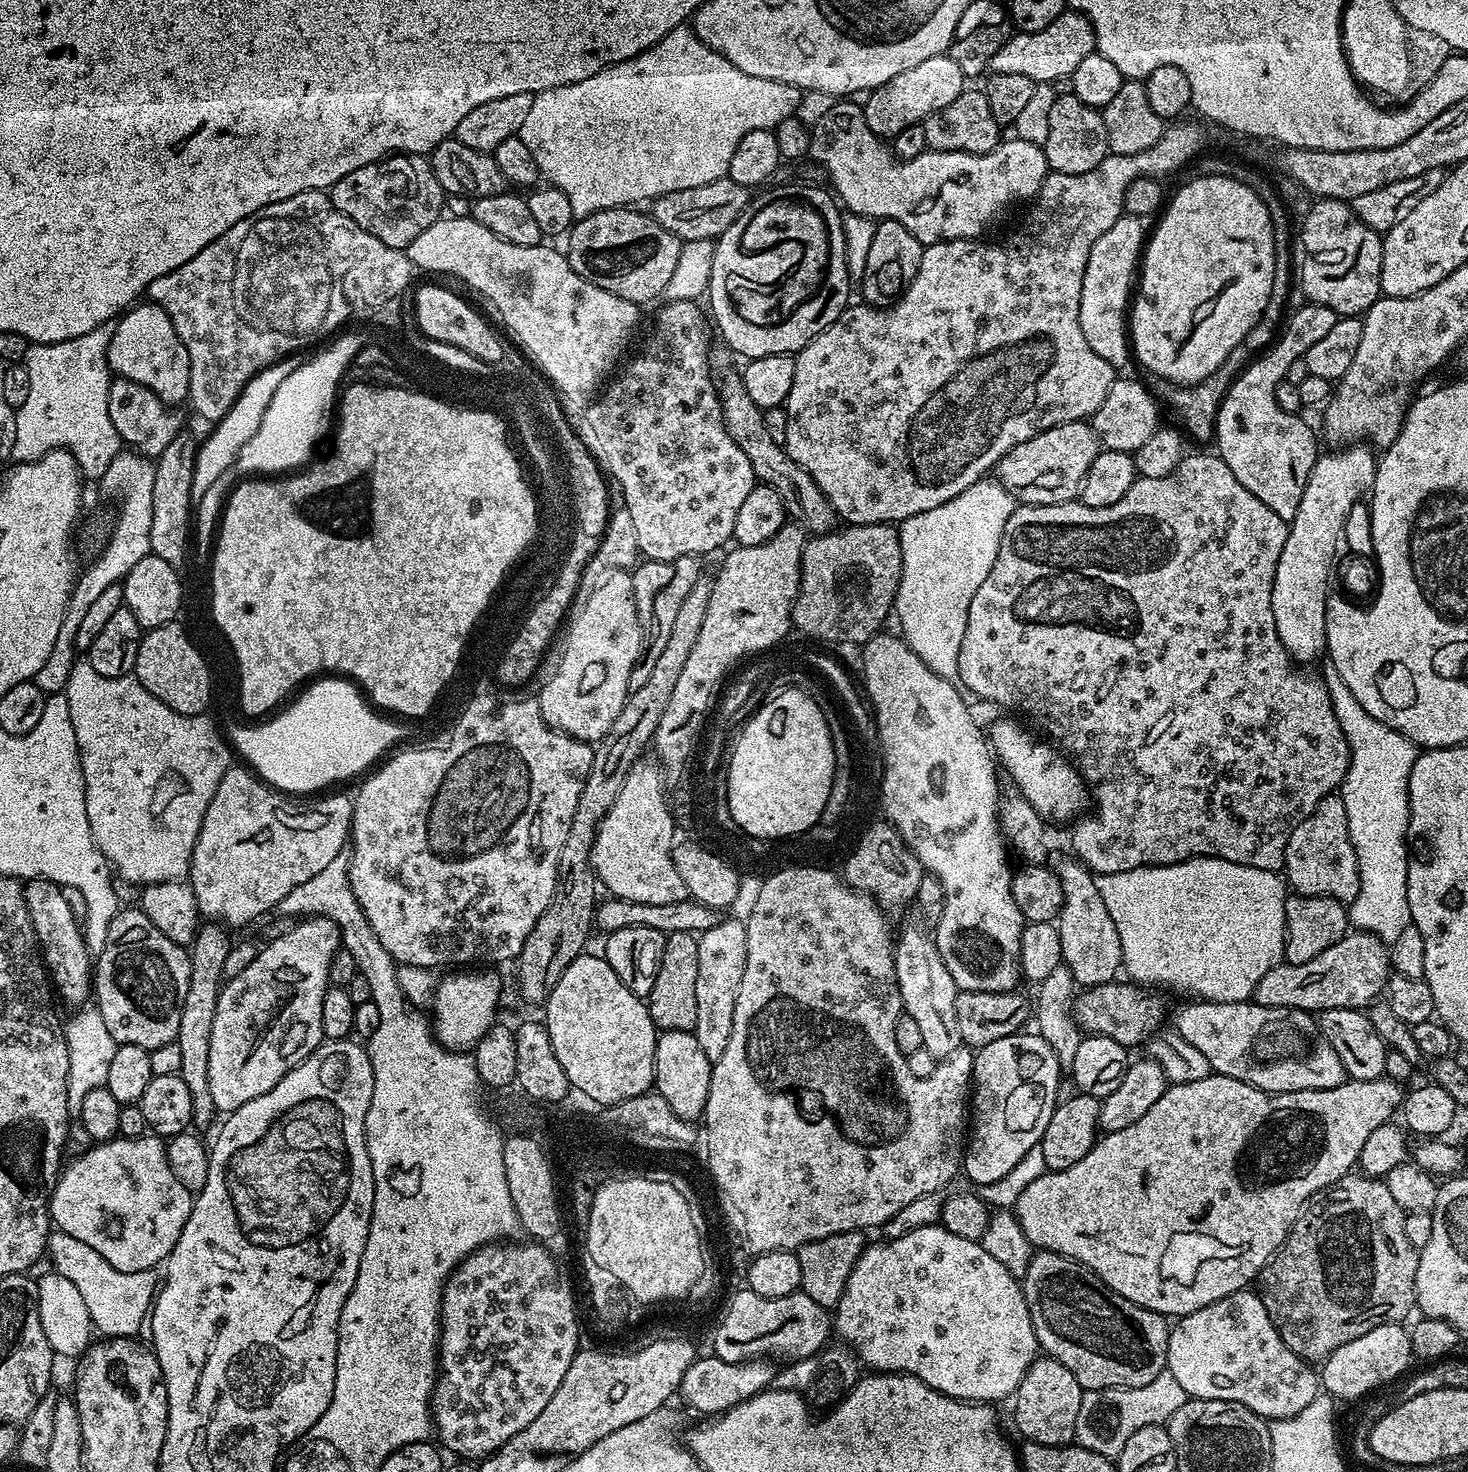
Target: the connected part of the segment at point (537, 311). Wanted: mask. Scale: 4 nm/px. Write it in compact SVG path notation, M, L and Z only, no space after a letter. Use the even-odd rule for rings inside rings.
M464 215L456 216L453 220L441 218L434 221L430 226L426 226L426 230L422 230L422 234L418 234L418 238L414 238L414 242L408 244L406 255L419 271L421 268L424 272L441 272L444 276L453 276L456 280L465 280L478 295L485 296L496 307L496 312L500 315L501 322L516 335L517 342L515 341L515 343L522 349L523 355L558 389L558 396L562 401L565 413L569 417L576 418L585 412L588 409L588 405L596 399L602 385L605 383L604 375L611 370L612 363L623 354L624 347L628 344L628 339L635 334L636 323L640 320L641 309L637 305L630 303L626 298L618 298L618 294L610 294L610 290L602 290L598 286L591 284L586 278L582 278L570 266L568 257L563 251L555 252L552 248L544 247L543 243L538 243L534 246L514 246L514 242L506 242L502 238L490 234L490 230L486 230L486 226L478 226L478 222L474 222L467 215Z

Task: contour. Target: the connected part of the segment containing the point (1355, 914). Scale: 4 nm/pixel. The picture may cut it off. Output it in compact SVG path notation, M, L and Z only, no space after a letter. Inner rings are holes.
M1328 662L1322 673L1324 687L1334 706L1334 718L1342 726L1350 750L1350 764L1340 783L1338 794L1346 806L1346 822L1358 858L1360 885L1358 898L1347 905L1348 923L1353 929L1374 934L1379 940L1390 942L1412 923L1410 902L1406 898L1408 873L1408 783L1410 770L1418 755L1418 745L1398 734L1386 722L1370 718L1362 702L1354 698L1350 686L1342 682L1342 674Z

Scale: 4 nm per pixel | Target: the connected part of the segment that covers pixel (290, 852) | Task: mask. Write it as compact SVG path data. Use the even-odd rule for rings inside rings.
M247 767L229 768L222 782L218 782L218 790L214 790L210 806L206 806L206 818L202 818L202 830L198 830L198 842L194 842L188 863L186 880L194 890L201 917L224 926L259 921L279 906L290 890L302 886L302 882L314 878L314 874L338 858L350 840L352 800L344 796L323 796L309 799L312 801L307 804L304 801L307 799L293 798L265 784Z

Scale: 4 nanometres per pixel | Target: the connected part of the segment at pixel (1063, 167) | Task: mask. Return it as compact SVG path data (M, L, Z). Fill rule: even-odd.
M1071 94L1057 95L1050 110L1050 130L1046 133L1046 142L1042 146L1046 154L1049 169L1058 174L1086 174L1086 170L1094 170L1098 162L1102 162L1110 154L1106 142L1106 122L1103 111L1086 106L1077 96Z

